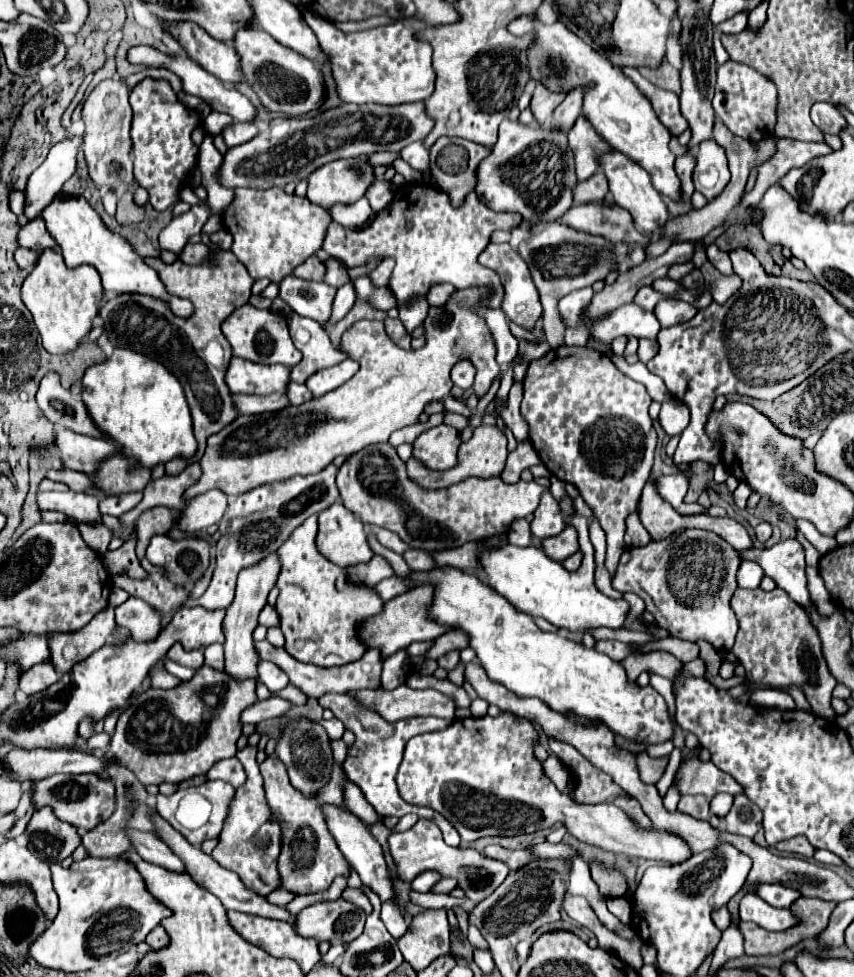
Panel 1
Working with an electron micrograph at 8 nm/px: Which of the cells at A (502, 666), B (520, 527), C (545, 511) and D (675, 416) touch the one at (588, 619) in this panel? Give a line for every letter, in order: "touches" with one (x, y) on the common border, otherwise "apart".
A: touches (507, 600)
B: touches (517, 546)
C: touches (561, 512)
D: apart

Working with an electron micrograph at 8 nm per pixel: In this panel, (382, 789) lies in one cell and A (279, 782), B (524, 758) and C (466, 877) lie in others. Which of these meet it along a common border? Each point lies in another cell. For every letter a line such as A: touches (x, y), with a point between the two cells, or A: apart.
A: touches (344, 771)
B: touches (423, 805)
C: touches (441, 832)

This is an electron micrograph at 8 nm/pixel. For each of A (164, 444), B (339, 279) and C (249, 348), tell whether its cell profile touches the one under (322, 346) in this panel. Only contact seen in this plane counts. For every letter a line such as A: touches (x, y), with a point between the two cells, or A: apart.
A: apart
B: apart
C: touches (293, 343)

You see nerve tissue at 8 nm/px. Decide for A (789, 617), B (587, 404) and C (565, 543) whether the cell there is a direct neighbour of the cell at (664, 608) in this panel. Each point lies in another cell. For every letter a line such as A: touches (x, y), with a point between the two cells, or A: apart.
A: touches (736, 618)
B: touches (619, 561)
C: apart

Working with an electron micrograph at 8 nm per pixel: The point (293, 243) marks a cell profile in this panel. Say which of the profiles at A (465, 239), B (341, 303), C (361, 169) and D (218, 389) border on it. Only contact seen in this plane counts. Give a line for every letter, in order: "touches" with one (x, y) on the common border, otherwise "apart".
A: touches (325, 234)
B: apart
C: touches (317, 204)
D: touches (243, 264)

